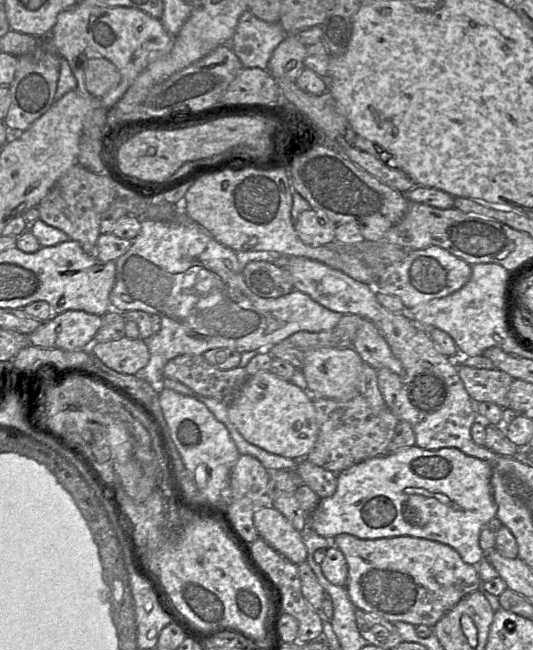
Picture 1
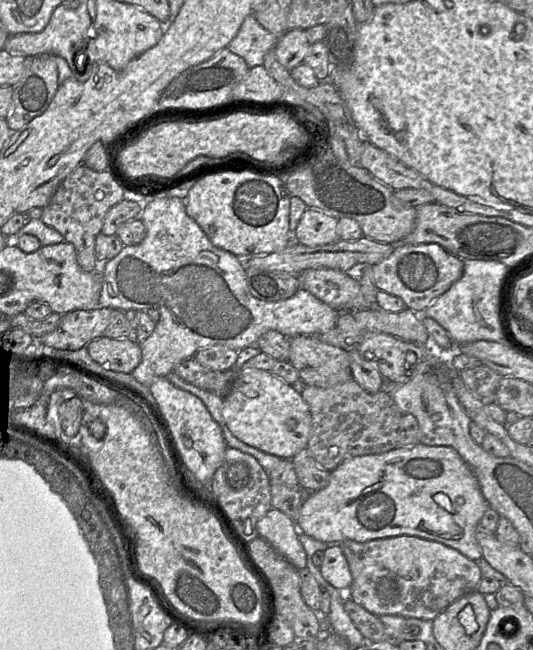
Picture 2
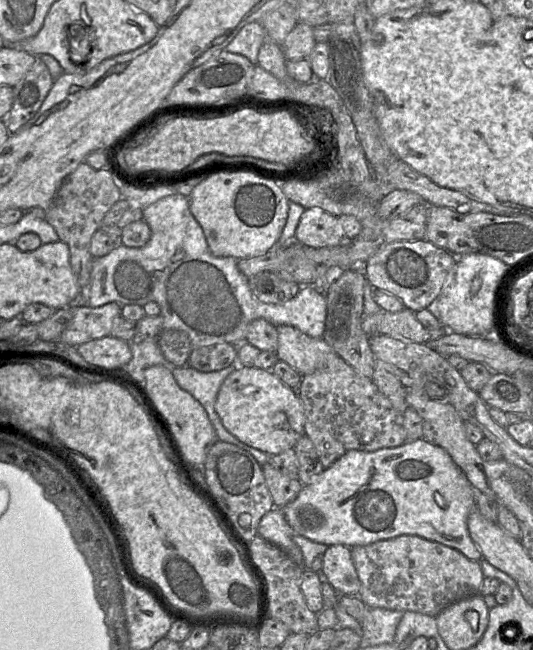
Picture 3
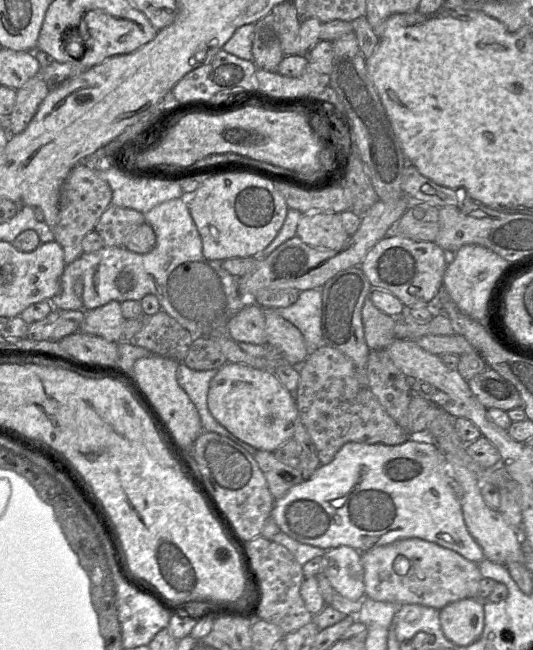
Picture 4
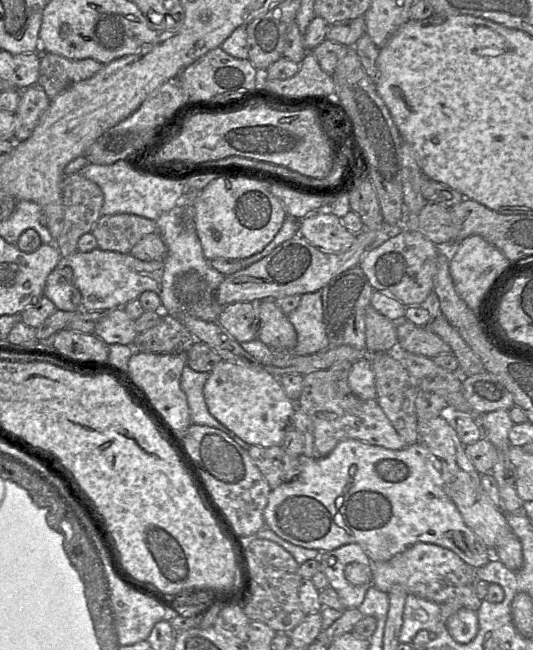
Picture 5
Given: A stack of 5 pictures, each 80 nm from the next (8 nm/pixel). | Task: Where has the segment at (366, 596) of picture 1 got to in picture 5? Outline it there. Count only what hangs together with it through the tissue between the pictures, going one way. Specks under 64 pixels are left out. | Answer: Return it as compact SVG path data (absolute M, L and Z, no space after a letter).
M416 543L388 561L371 561L370 565L372 584L380 591L388 594L393 586L401 585L409 594L439 605L454 597L464 587L476 585L479 580L476 569L465 563L453 551L430 543Z

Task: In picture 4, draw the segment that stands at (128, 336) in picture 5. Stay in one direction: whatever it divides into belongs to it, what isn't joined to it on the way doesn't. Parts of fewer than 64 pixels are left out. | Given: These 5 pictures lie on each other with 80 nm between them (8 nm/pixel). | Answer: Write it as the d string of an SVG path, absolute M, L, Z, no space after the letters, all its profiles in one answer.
M111 301L104 306L85 311L78 332L96 335L112 342L121 342L125 341L122 334L124 321L121 303Z

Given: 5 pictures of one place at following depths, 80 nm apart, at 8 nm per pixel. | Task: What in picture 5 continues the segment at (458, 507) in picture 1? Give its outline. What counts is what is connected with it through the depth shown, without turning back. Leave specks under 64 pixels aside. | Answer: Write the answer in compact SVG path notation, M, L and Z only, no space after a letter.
M356 439L339 442L330 454L322 458L305 458L302 455L299 475L269 493L263 513L265 526L291 544L320 552L332 551L351 543L358 544L372 562L388 561L410 546L422 542L453 551L474 569L483 567L495 556L467 527L443 488L434 483L427 469L432 455L420 442L401 450L390 450Z

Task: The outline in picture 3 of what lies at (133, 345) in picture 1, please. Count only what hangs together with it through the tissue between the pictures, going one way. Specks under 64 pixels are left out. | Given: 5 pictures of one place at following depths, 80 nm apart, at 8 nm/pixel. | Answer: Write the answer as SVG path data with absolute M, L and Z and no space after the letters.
M112 336L94 339L76 347L78 353L90 364L108 370L124 370L131 360L130 342Z

